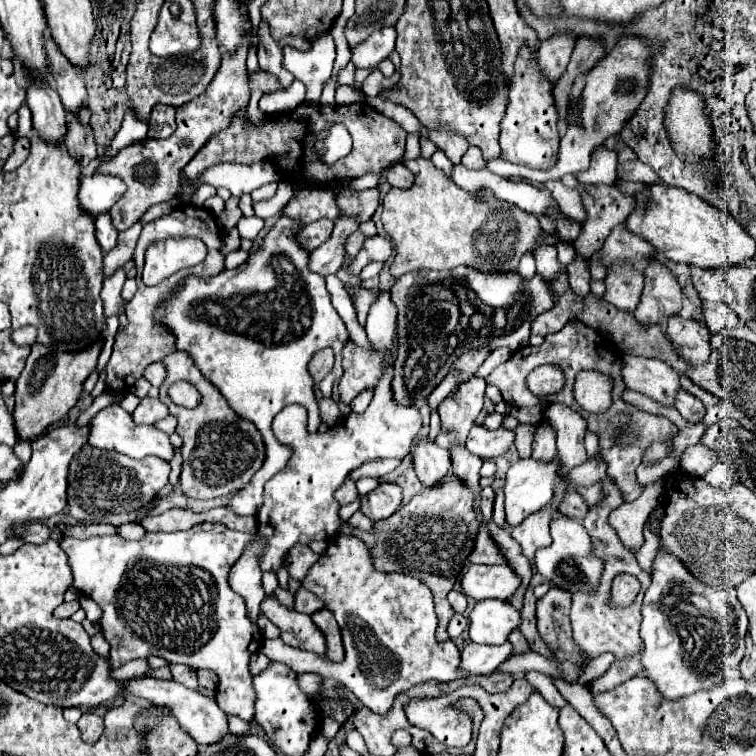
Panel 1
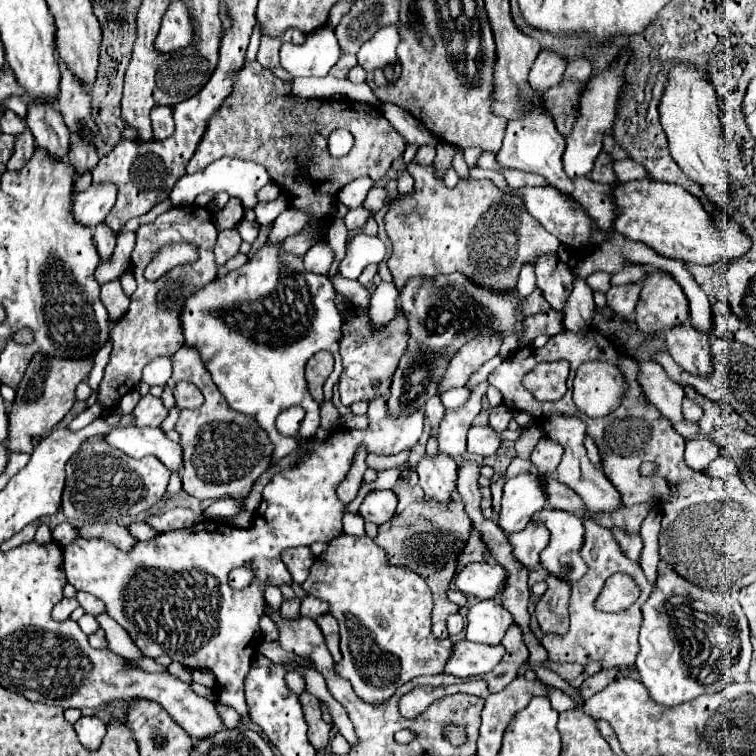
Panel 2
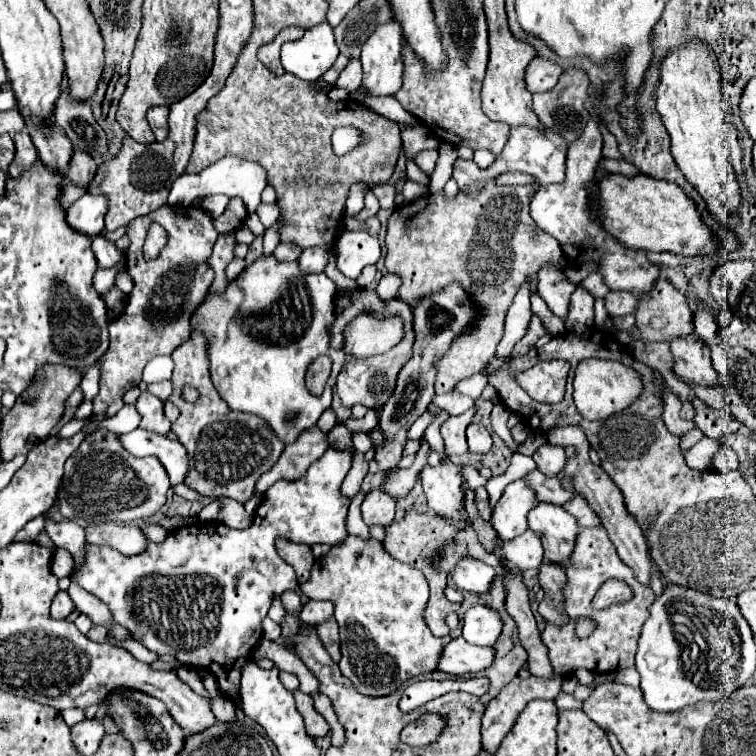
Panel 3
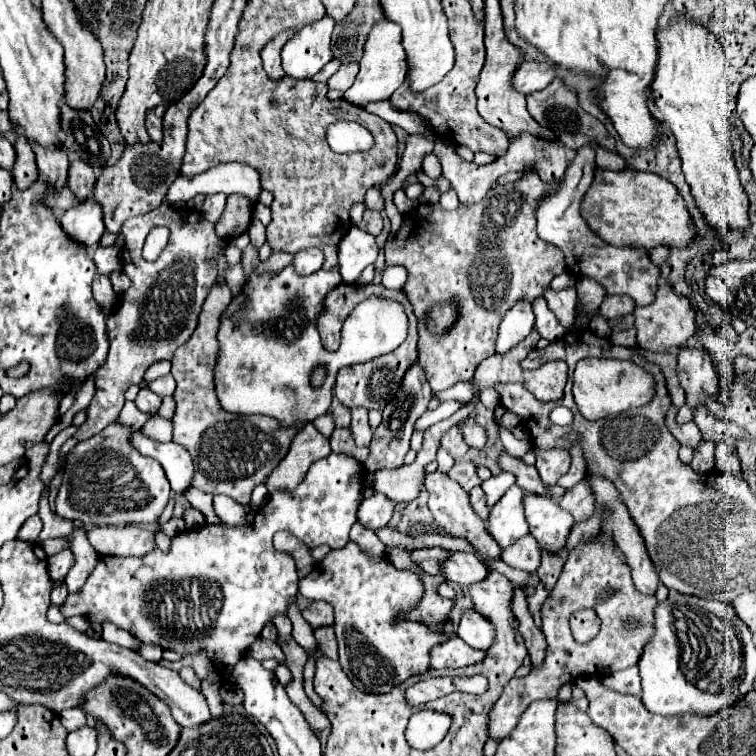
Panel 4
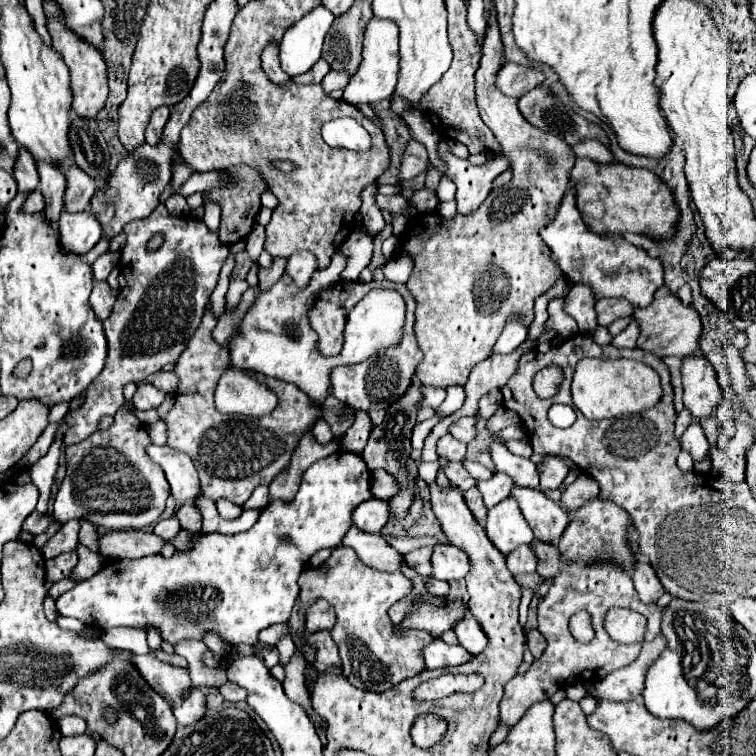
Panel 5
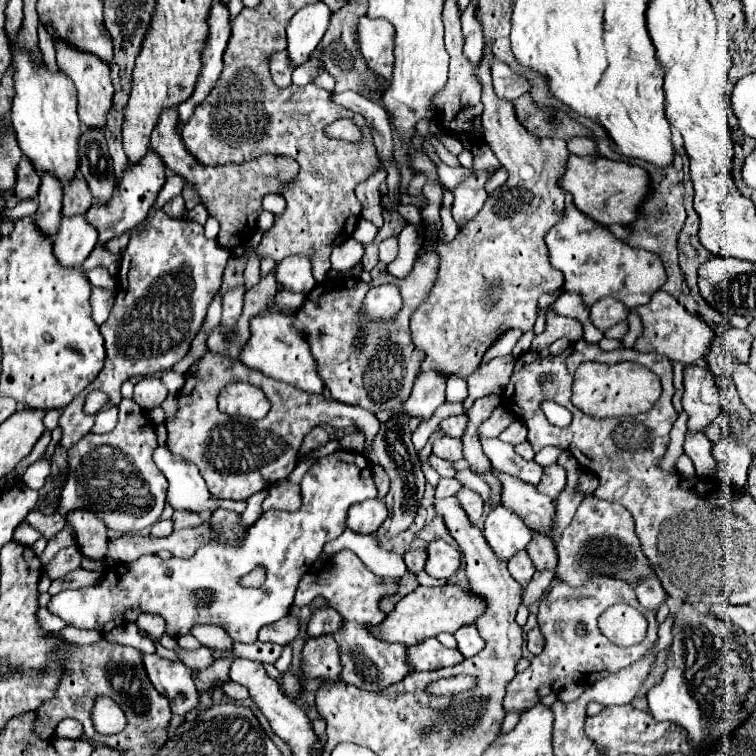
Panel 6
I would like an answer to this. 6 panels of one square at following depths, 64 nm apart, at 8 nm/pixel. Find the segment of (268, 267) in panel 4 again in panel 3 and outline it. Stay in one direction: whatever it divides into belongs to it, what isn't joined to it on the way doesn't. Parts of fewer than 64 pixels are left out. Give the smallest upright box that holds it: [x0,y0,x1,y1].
[274,242,302,260]

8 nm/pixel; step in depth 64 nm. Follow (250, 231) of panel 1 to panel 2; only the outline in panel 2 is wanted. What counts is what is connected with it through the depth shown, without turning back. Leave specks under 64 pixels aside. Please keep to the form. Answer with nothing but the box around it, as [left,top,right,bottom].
[238,220,260,244]

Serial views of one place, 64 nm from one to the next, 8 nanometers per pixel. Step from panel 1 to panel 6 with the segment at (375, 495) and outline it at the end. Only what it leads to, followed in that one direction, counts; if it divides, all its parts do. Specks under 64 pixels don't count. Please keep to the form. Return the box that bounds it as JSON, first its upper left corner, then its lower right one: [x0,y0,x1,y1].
[348,500,388,534]

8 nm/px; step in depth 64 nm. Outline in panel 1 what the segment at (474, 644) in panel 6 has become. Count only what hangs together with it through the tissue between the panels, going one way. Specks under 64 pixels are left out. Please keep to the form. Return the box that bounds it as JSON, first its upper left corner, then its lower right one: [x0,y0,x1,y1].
[470,600,520,644]

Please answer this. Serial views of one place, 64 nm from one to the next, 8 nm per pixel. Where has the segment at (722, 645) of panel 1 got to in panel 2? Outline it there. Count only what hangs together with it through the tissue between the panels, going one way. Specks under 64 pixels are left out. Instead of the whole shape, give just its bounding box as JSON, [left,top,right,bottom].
[636,566,752,706]

